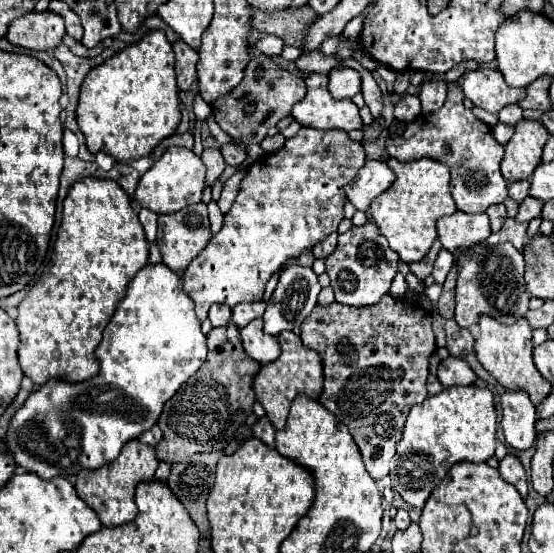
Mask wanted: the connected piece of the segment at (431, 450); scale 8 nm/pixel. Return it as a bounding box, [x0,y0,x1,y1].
[389,386,497,508]

